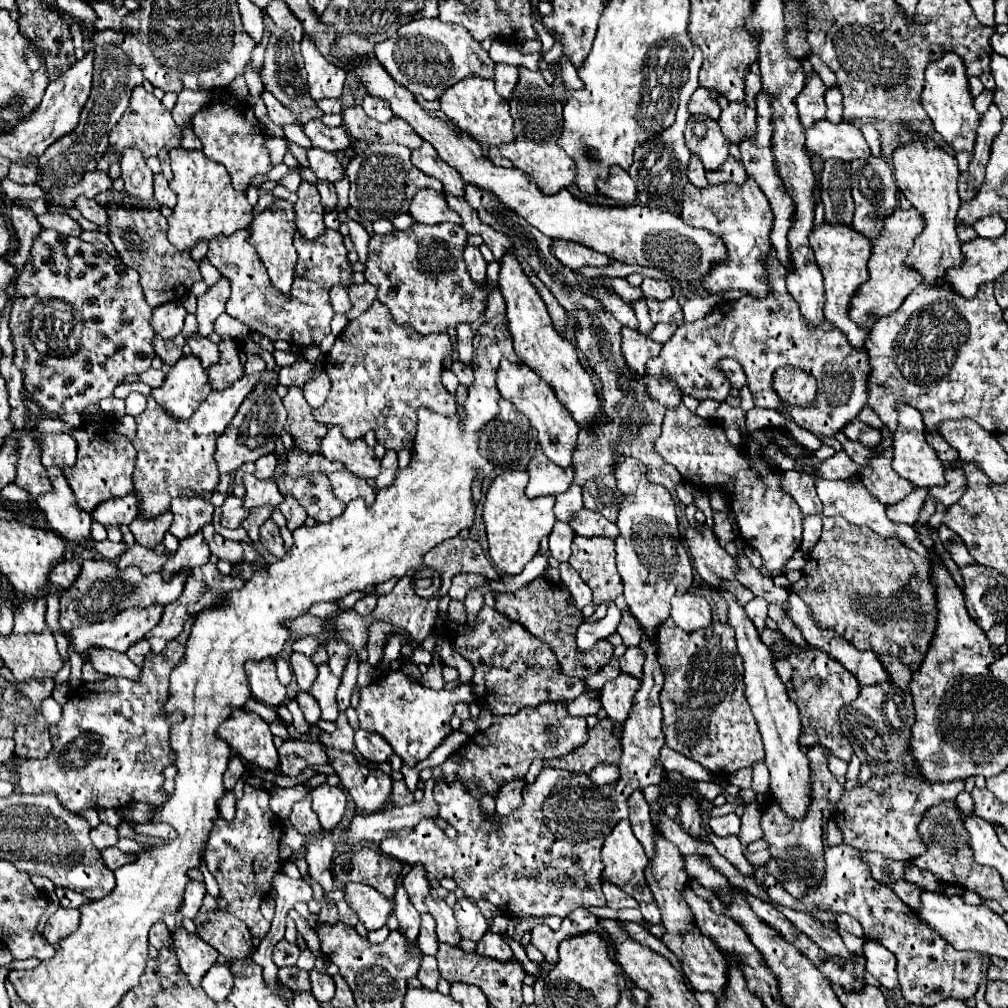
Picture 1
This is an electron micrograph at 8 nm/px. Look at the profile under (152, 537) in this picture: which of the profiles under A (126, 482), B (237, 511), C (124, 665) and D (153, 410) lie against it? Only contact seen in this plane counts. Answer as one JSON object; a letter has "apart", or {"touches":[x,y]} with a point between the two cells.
{"A":"apart","B":"apart","C":"apart","D":{"touches":[153,516]}}

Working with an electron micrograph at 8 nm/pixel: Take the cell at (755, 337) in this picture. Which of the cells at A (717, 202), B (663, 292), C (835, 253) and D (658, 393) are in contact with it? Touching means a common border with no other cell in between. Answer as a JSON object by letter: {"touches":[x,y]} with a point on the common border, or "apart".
{"A":{"touches":[766,278]},"B":"apart","C":{"touches":[843,334]},"D":{"touches":[667,380]}}

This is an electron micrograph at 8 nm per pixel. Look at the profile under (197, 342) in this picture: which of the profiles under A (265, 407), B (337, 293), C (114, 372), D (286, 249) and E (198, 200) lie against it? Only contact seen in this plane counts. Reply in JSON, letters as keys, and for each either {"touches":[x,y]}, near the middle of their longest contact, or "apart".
{"A":"apart","B":"apart","C":"apart","D":"apart","E":"apart"}

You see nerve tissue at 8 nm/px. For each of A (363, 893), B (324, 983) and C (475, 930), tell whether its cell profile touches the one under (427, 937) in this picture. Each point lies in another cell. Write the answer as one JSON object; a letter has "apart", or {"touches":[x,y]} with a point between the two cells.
{"A":"apart","B":"apart","C":"apart"}

